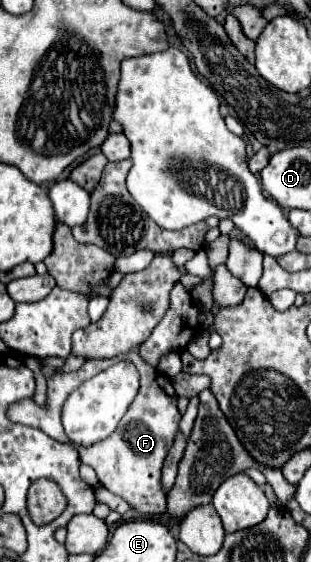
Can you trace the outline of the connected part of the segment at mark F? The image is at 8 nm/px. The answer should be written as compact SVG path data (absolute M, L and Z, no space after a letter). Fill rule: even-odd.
M135 350L127 352L119 360L129 360L137 366L141 374L141 388L131 402L127 414L119 422L117 430L103 442L87 448L81 446L79 458L83 464L89 464L97 472L99 482L107 490L127 500L135 510L147 514L163 514L167 496L161 490L161 466L169 448L173 446L175 434L179 432L177 422L173 422L173 418L181 418L181 412L177 408L177 392L171 380L147 362L143 362Z

